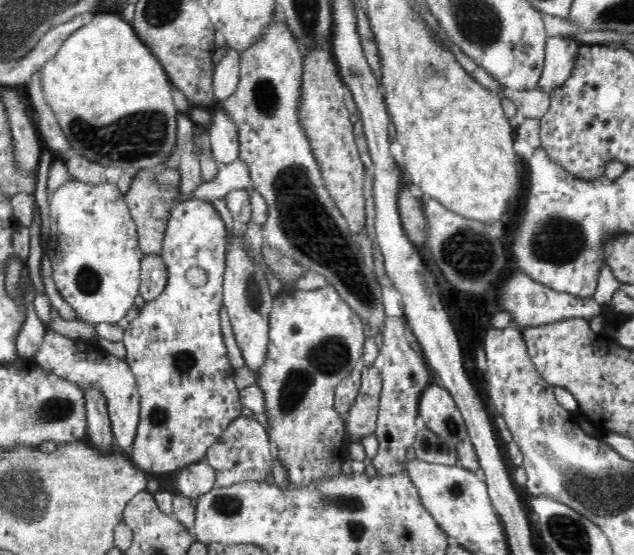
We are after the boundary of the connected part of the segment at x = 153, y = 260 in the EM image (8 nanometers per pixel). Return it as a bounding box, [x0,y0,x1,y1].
[139,254,168,301]

